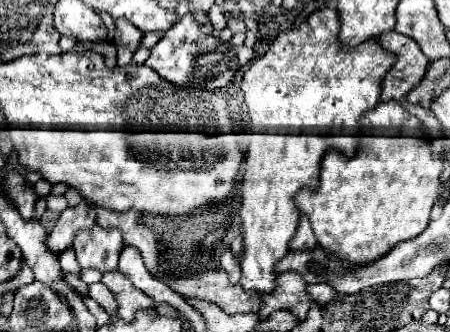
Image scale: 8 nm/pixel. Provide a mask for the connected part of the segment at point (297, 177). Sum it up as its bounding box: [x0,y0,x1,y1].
[242,133,356,293]

